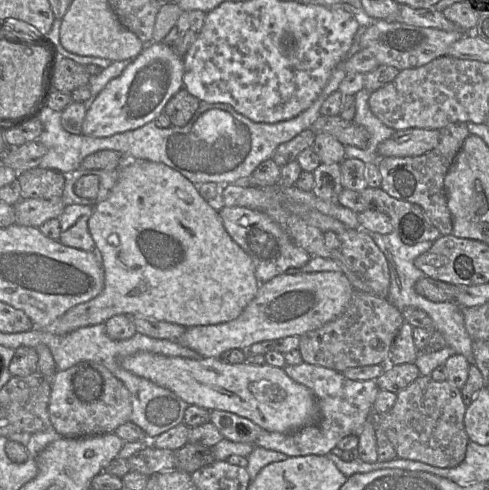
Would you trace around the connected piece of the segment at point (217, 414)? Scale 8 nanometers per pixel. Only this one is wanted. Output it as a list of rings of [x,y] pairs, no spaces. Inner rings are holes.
[[[222,410],[210,411],[210,422],[224,438],[240,443],[254,444],[263,430],[245,417]]]

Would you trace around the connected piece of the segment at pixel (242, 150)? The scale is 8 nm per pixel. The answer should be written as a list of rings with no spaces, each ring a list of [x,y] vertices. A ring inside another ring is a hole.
[[[367,23],[358,29],[353,44],[337,67],[333,70],[326,86],[313,104],[298,116],[277,122],[258,123],[242,114],[212,109],[212,106],[200,102],[200,106],[192,119],[182,127],[170,126],[159,128],[154,122],[149,122],[137,129],[114,134],[108,137],[96,138],[89,136],[89,144],[94,149],[115,150],[125,159],[145,159],[163,163],[181,173],[193,184],[213,182],[219,185],[249,185],[248,180],[254,170],[265,160],[272,158],[276,148],[288,142],[300,132],[310,129],[320,114],[320,108],[327,97],[339,90],[339,86],[347,73],[345,60],[353,57],[360,49],[360,39]]]

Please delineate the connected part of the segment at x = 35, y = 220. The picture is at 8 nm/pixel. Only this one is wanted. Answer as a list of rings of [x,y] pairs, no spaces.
[[[64,196],[51,199],[21,199],[15,205],[16,223],[38,228],[49,219],[59,218],[65,206]]]

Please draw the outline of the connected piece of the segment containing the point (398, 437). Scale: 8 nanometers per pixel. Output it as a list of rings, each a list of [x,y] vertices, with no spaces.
[[[420,375],[397,393],[397,400],[388,412],[376,415],[376,425],[385,432],[398,457],[450,468],[464,460],[470,441],[464,427],[466,408],[460,389],[448,380],[438,382],[431,376]]]

